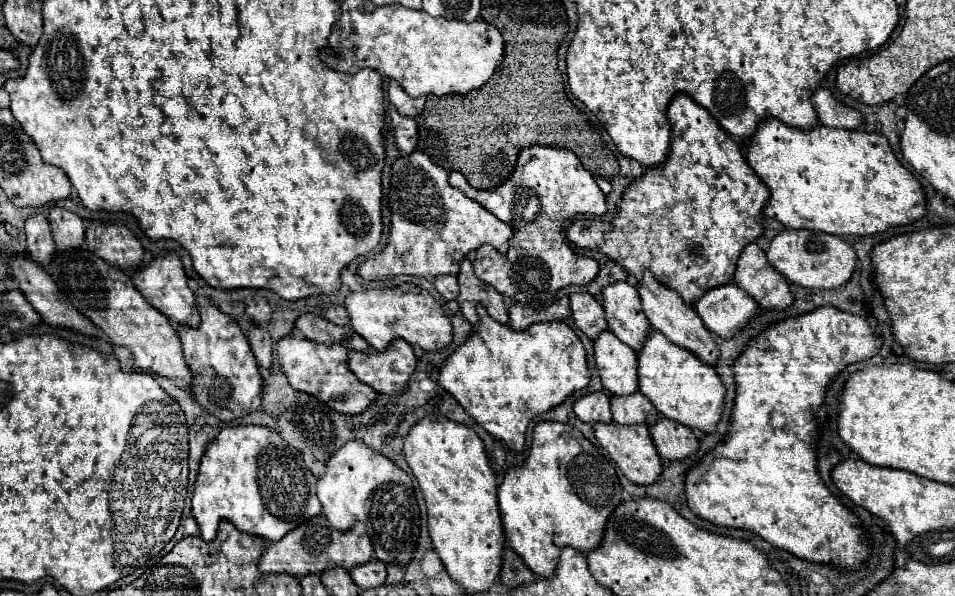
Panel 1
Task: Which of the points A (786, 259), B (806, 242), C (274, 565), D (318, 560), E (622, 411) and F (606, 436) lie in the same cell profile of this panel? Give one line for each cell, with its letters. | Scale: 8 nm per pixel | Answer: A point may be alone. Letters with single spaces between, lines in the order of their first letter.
A B
C D
E
F

